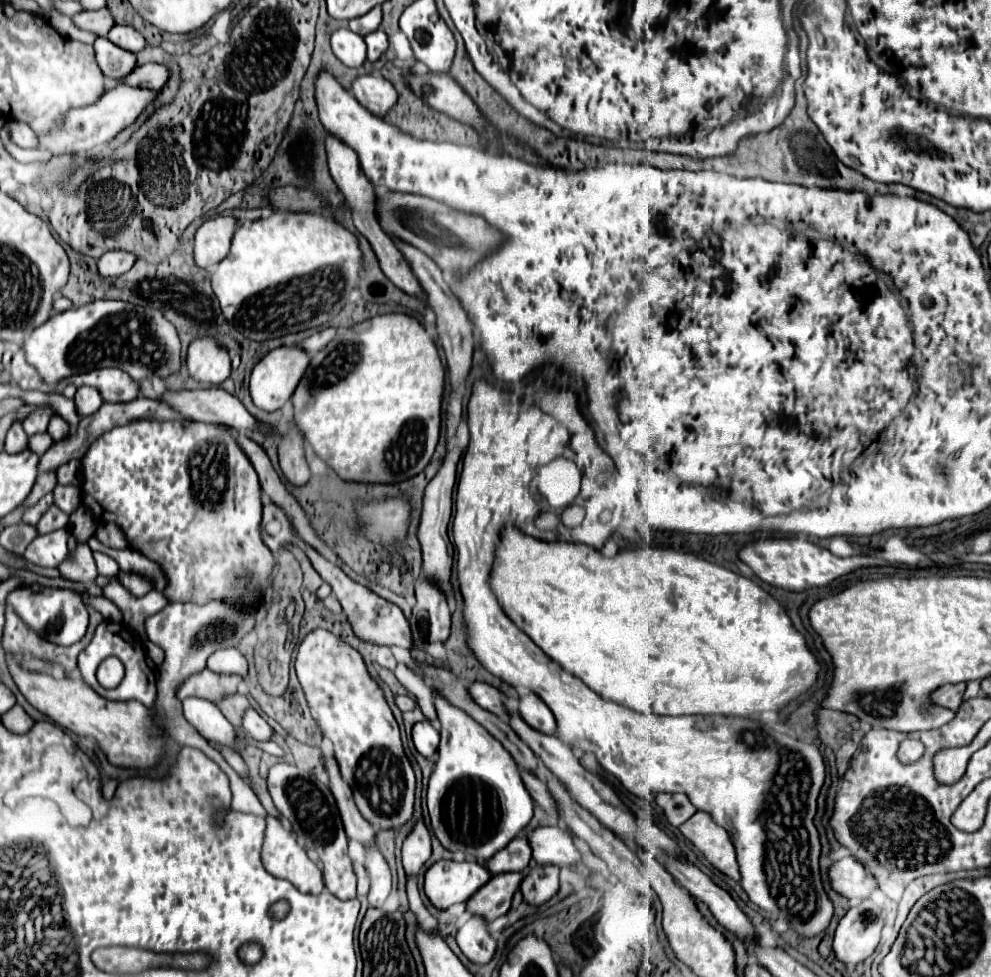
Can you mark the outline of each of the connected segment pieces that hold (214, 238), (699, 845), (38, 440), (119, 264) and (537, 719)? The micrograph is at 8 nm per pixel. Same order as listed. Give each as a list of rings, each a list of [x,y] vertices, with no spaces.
[[[214,217],[200,225],[194,237],[194,261],[200,269],[214,269],[230,249],[236,221],[232,217]]]
[[[698,811],[680,825],[680,833],[724,875],[738,881],[738,863],[728,833],[718,827],[706,811]]]
[[[38,433],[38,435],[30,437],[30,449],[32,449],[32,453],[36,453],[40,457],[52,447],[52,443],[54,441],[48,437],[48,433]]]
[[[108,251],[98,259],[98,271],[104,277],[116,277],[132,269],[136,257],[132,253],[122,253],[122,251]]]
[[[534,693],[522,695],[518,713],[532,729],[536,729],[536,731],[540,731],[544,735],[556,735],[554,715],[538,695],[534,695]]]

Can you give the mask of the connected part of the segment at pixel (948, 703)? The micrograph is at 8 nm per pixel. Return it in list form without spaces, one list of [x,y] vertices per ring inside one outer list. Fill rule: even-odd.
[[[956,683],[956,685],[944,685],[942,689],[938,689],[932,695],[932,701],[936,701],[938,705],[944,705],[952,711],[958,711],[960,703],[962,703],[962,695],[966,691],[966,683]]]

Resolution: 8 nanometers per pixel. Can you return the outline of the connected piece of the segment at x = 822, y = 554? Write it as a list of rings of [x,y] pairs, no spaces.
[[[792,537],[792,539],[764,539],[756,543],[748,543],[740,551],[740,559],[752,567],[752,571],[766,583],[786,589],[786,591],[806,591],[814,587],[826,587],[834,579],[848,575],[860,567],[880,567],[888,565],[878,557],[836,557],[828,549],[814,545],[808,539]]]

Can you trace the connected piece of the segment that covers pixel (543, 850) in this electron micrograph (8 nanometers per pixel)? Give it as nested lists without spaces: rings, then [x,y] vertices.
[[[560,825],[536,827],[528,841],[532,847],[532,857],[538,865],[572,867],[582,859],[572,835]]]

